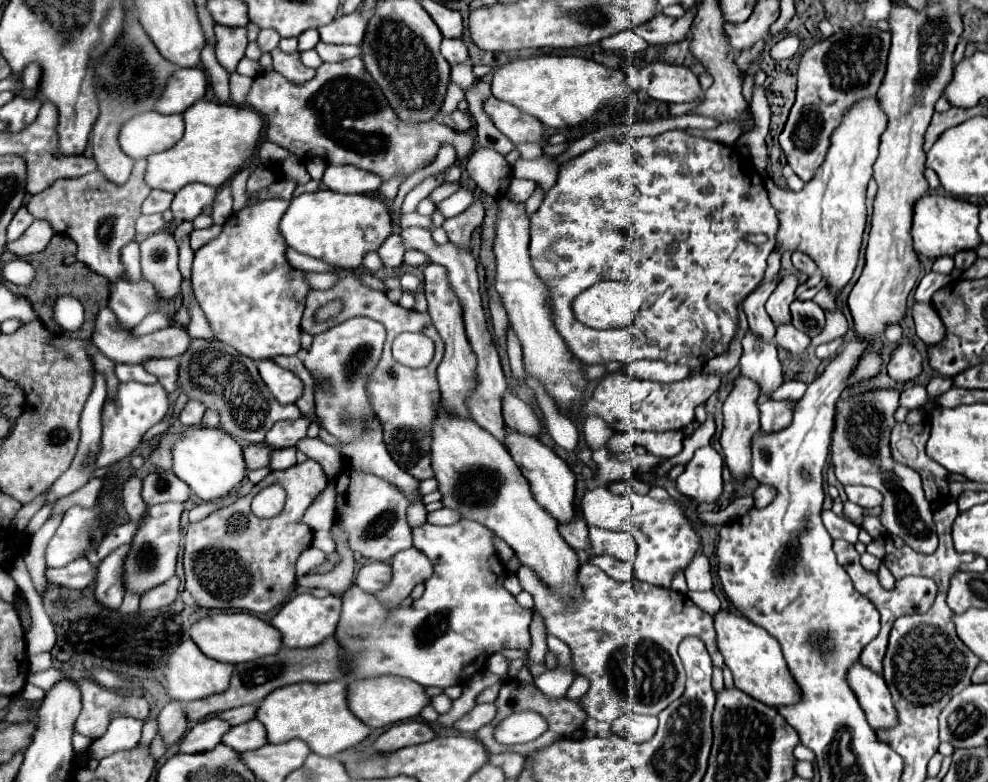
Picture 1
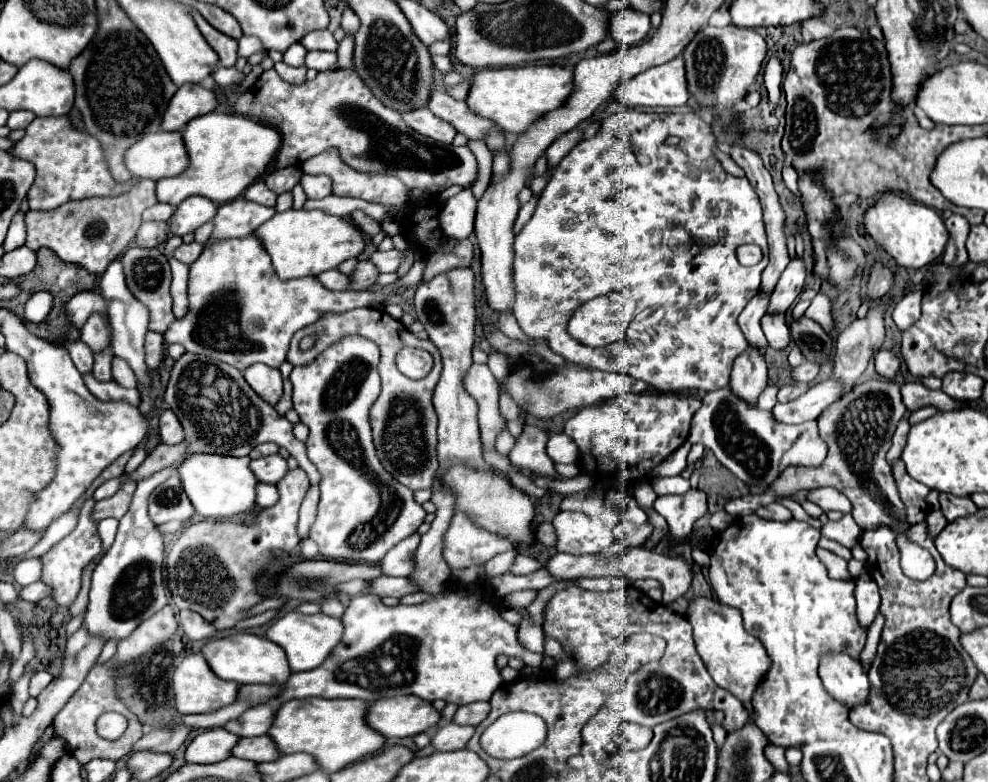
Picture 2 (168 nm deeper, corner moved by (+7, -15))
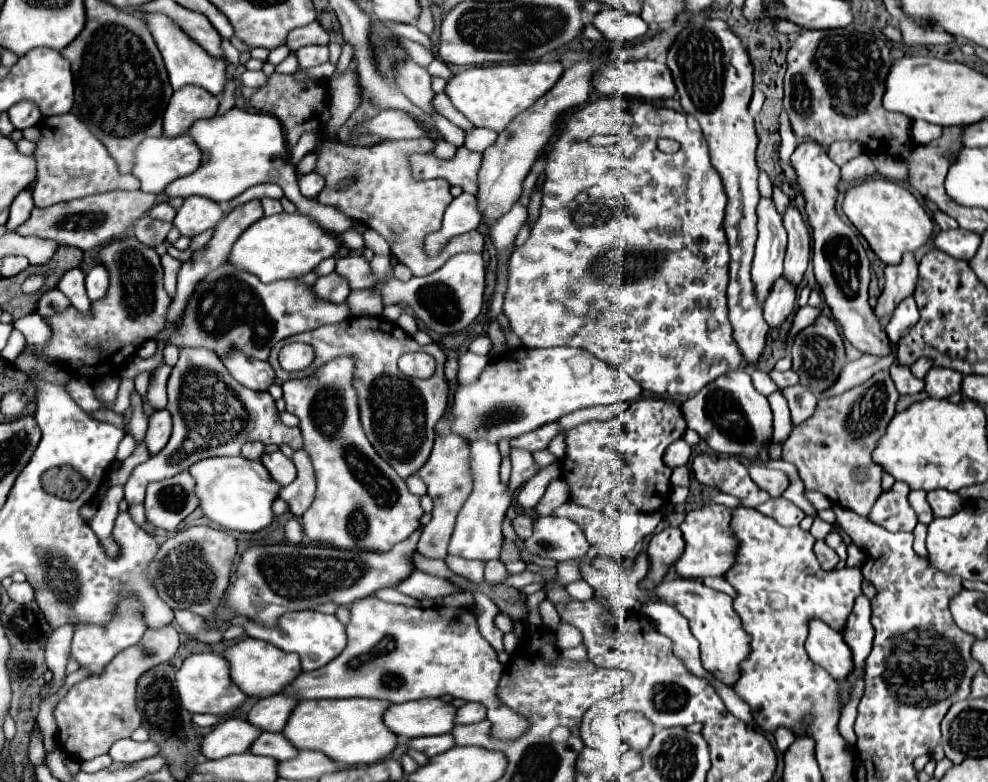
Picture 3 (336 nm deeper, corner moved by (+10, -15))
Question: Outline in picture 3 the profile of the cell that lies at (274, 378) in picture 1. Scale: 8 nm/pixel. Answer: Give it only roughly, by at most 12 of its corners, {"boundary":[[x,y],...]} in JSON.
{"boundary":[[230,353],[222,359],[238,383],[268,391],[276,375],[268,361]]}

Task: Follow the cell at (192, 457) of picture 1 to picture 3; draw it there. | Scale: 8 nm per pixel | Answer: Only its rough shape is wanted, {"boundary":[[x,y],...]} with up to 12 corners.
{"boundary":[[208,457],[188,471],[210,521],[272,523],[280,485],[260,461]]}

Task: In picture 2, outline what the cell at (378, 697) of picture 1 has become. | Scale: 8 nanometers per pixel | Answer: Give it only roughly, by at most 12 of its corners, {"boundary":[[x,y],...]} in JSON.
{"boundary":[[411,695],[375,701],[367,723],[385,737],[413,737],[441,721]]}

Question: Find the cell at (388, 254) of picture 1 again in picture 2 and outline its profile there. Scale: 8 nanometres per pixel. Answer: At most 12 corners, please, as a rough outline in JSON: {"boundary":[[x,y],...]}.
{"boundary":[[359,261],[349,275],[349,289],[369,289],[377,279],[371,261]]}

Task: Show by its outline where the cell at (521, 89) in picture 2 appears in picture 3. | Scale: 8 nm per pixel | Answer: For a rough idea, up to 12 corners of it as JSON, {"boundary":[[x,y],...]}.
{"boundary":[[562,63],[472,67],[452,105],[496,133],[560,79]]}

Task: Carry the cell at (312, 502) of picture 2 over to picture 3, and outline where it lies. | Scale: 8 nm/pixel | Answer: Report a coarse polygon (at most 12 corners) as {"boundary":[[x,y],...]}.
{"boundary":[[306,451],[292,457],[298,475],[280,489],[294,517],[316,495],[314,467]]}

